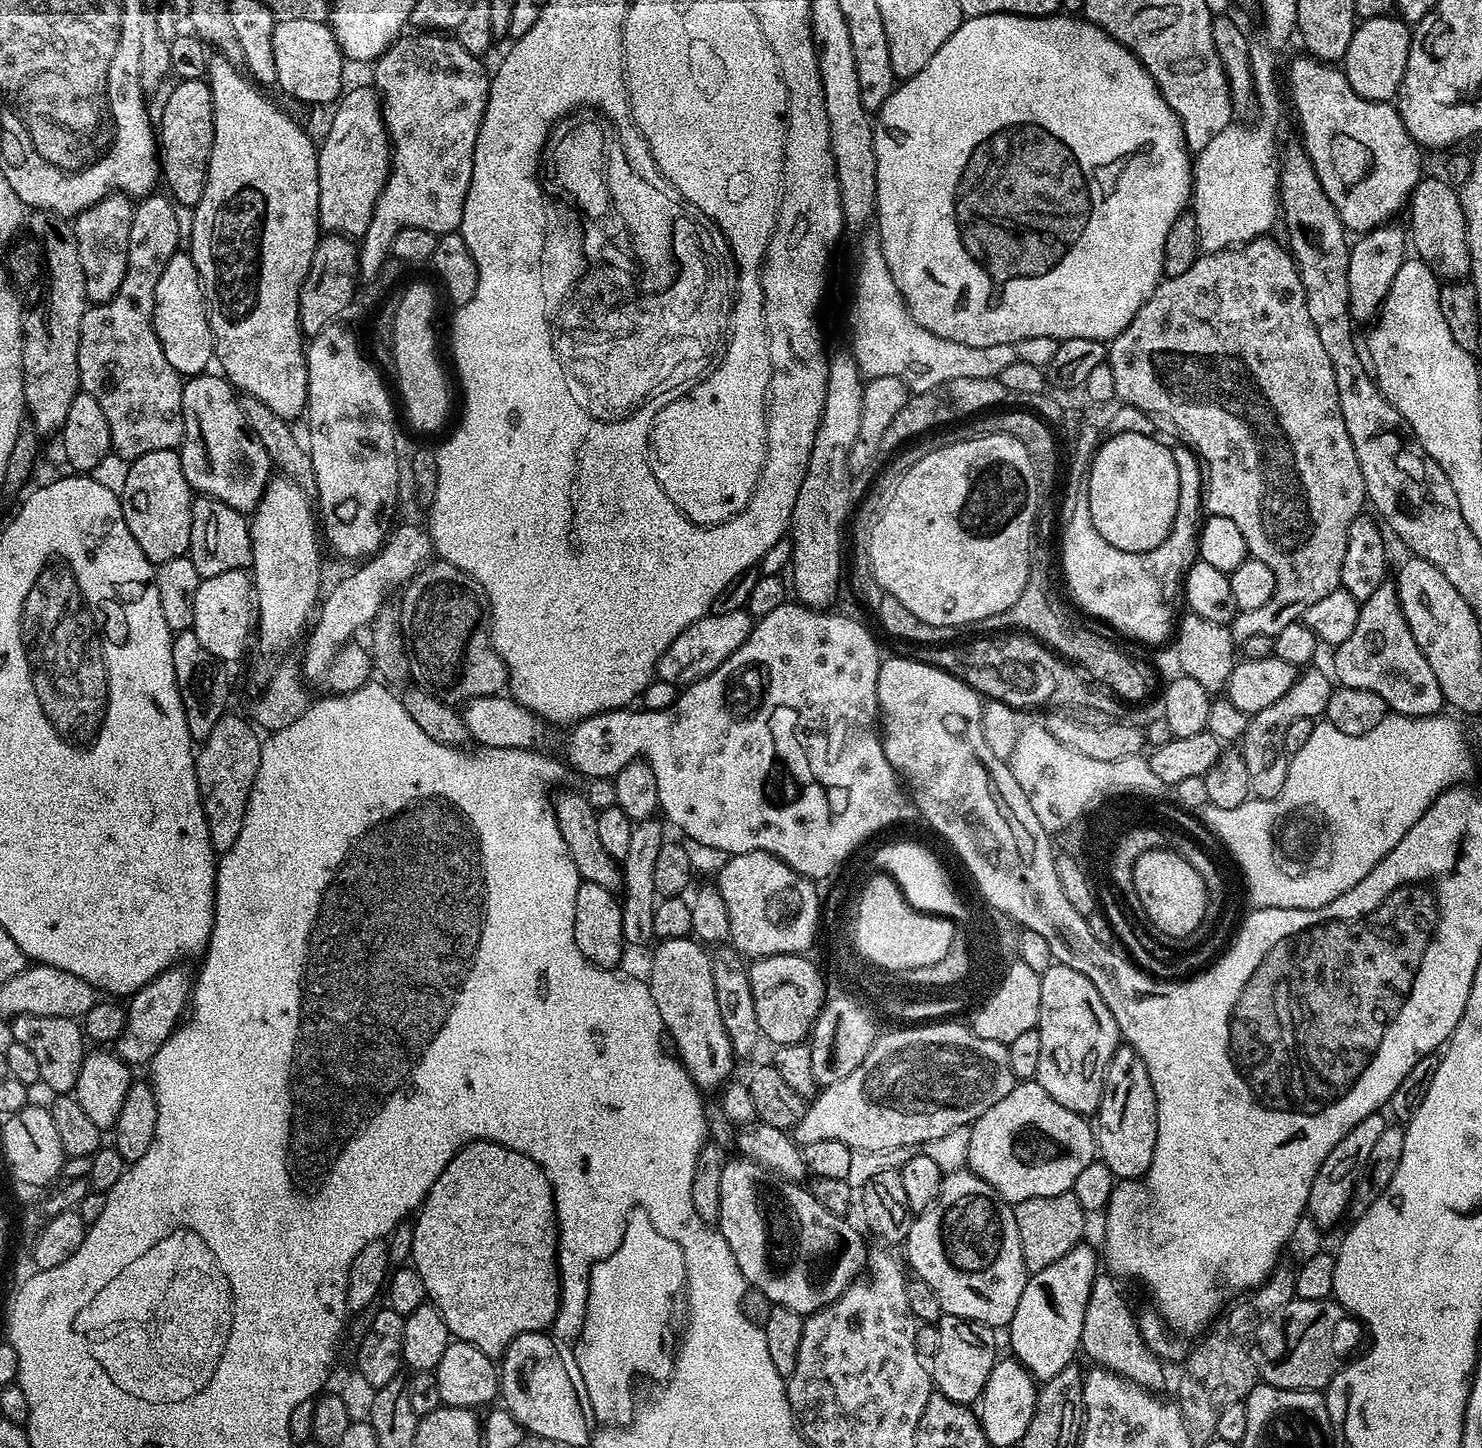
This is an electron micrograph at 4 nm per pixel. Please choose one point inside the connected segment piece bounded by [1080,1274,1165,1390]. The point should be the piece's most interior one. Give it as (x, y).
(1111, 1337)

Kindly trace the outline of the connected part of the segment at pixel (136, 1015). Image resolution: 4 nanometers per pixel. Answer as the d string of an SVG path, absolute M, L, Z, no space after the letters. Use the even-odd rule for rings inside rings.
M180 966L167 968L149 984L132 993L127 1001L126 1026L114 1045L116 1055L125 1064L129 1066L147 1065L154 1058L154 1054L162 1050L164 1043L172 1037L172 1033L181 1023L186 1012L186 1005L190 1000L190 976L187 976L182 969L183 967Z

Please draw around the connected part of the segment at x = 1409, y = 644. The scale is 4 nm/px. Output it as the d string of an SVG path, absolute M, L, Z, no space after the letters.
M1381 583L1370 598L1360 604L1358 622L1354 622L1354 631L1346 642L1335 645L1332 656L1331 671L1336 671L1335 679L1345 688L1370 690L1378 694L1388 703L1389 709L1397 716L1435 716L1445 707L1444 695L1440 689L1438 678L1434 678L1434 670L1430 670L1430 662L1418 650L1414 642L1414 634L1410 634L1410 626L1400 609L1400 599L1396 593L1395 583Z

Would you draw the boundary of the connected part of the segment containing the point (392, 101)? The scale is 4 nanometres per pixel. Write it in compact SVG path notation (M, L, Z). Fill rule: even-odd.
M420 30L417 36L401 34L376 61L372 72L374 87L380 97L384 125L388 127L388 139L392 150L392 167L384 183L382 194L372 211L366 234L359 237L360 276L372 280L380 267L390 260L394 234L398 230L418 226L437 234L454 232L462 222L462 210L466 194L470 190L470 178L474 166L474 146L478 142L478 130L486 114L490 72L484 69L485 61L470 54L455 38L437 34L432 30Z

